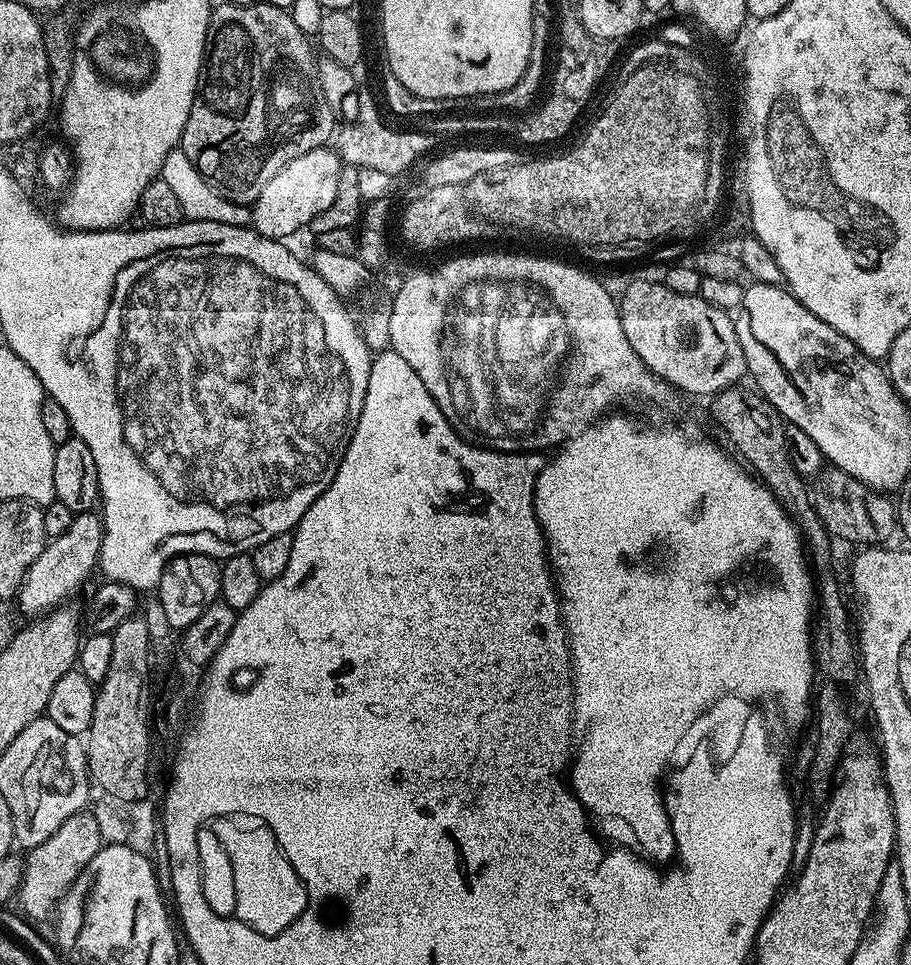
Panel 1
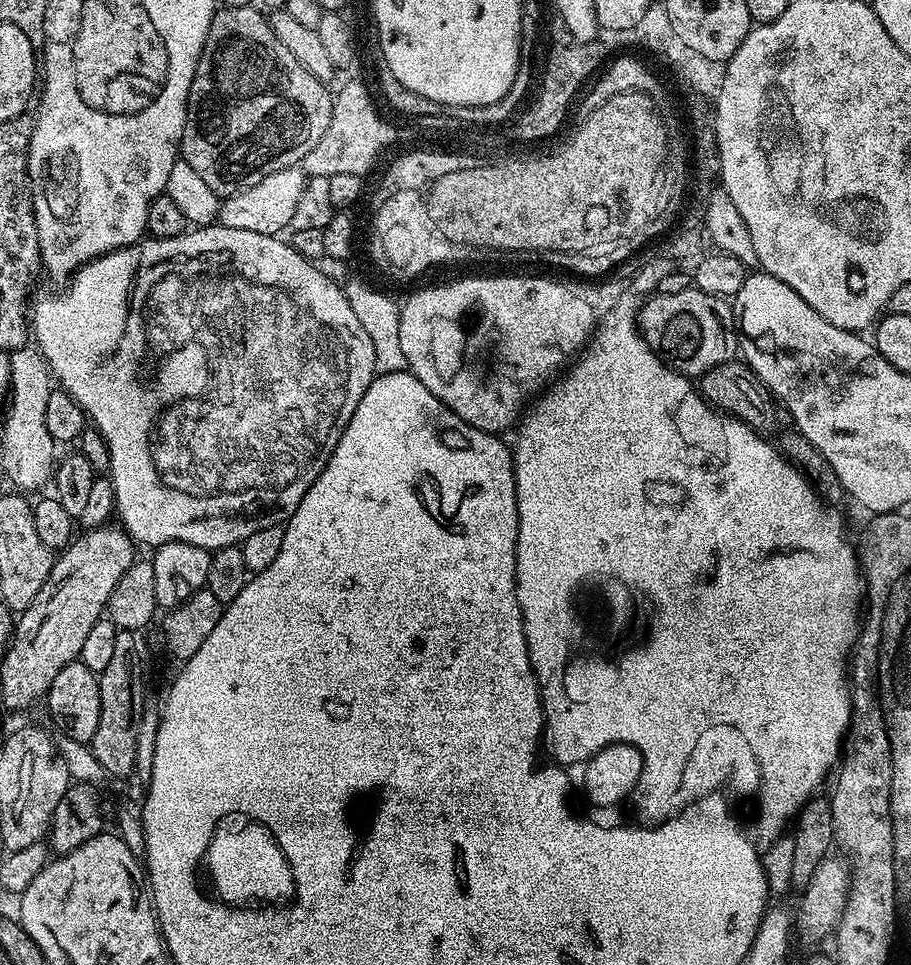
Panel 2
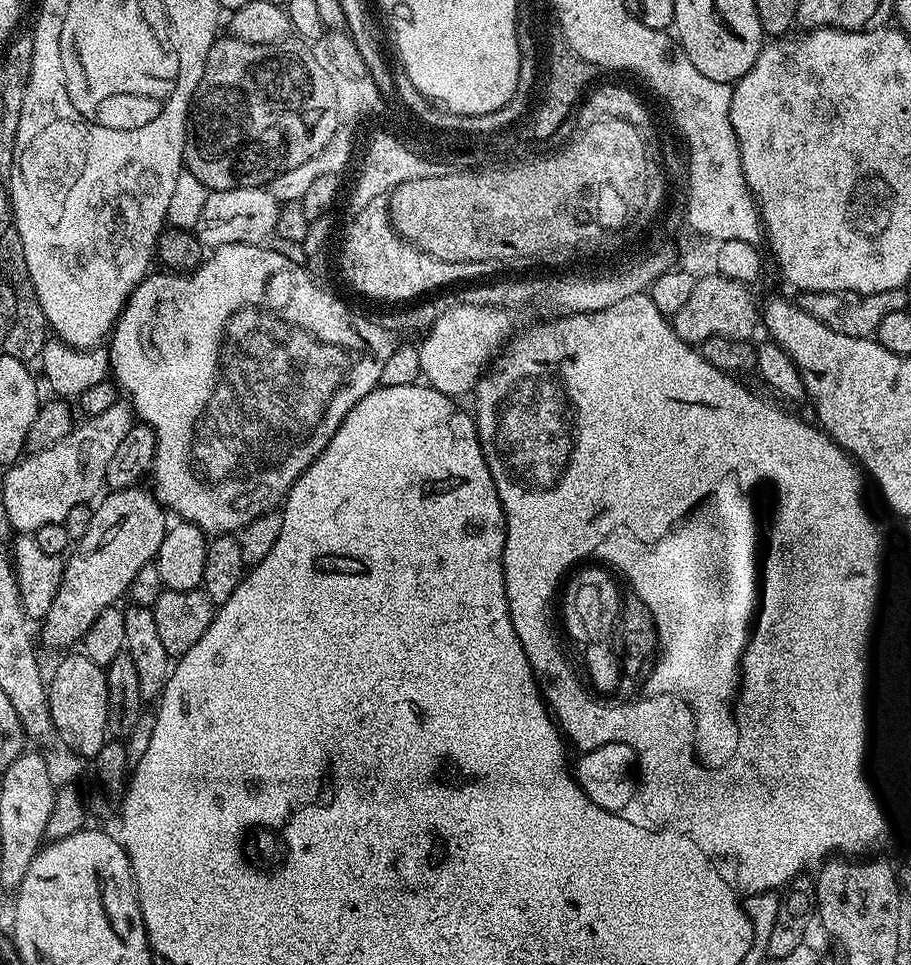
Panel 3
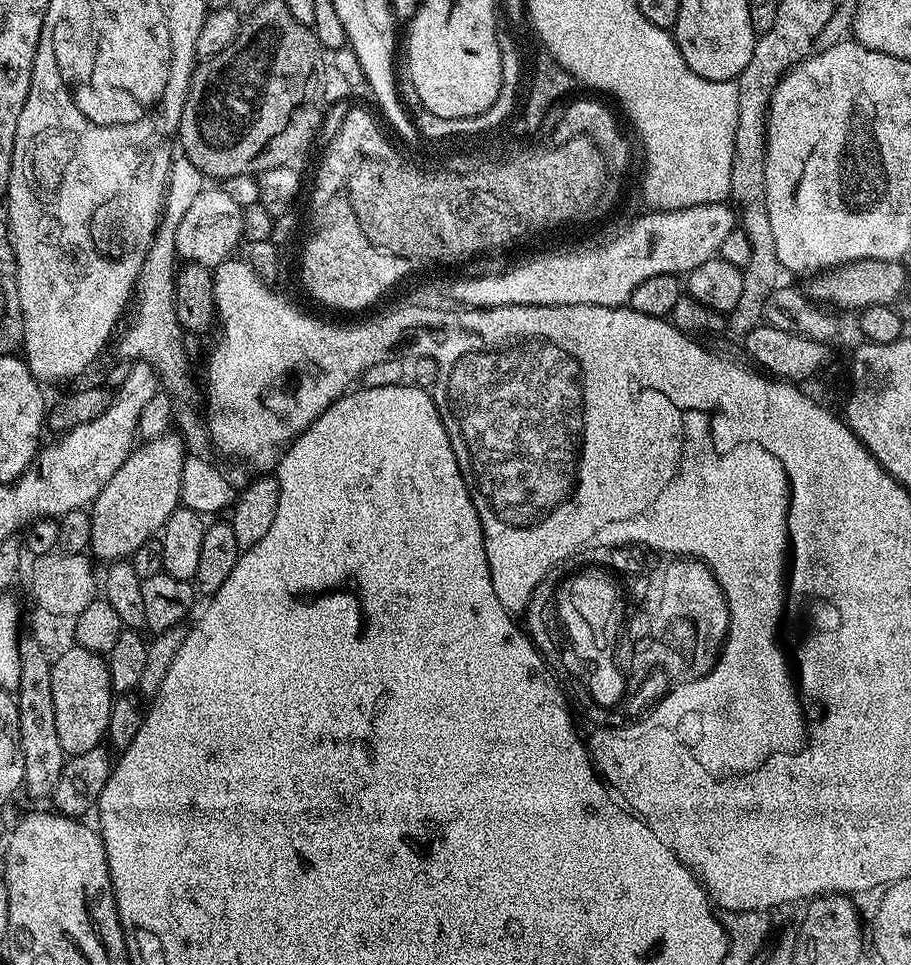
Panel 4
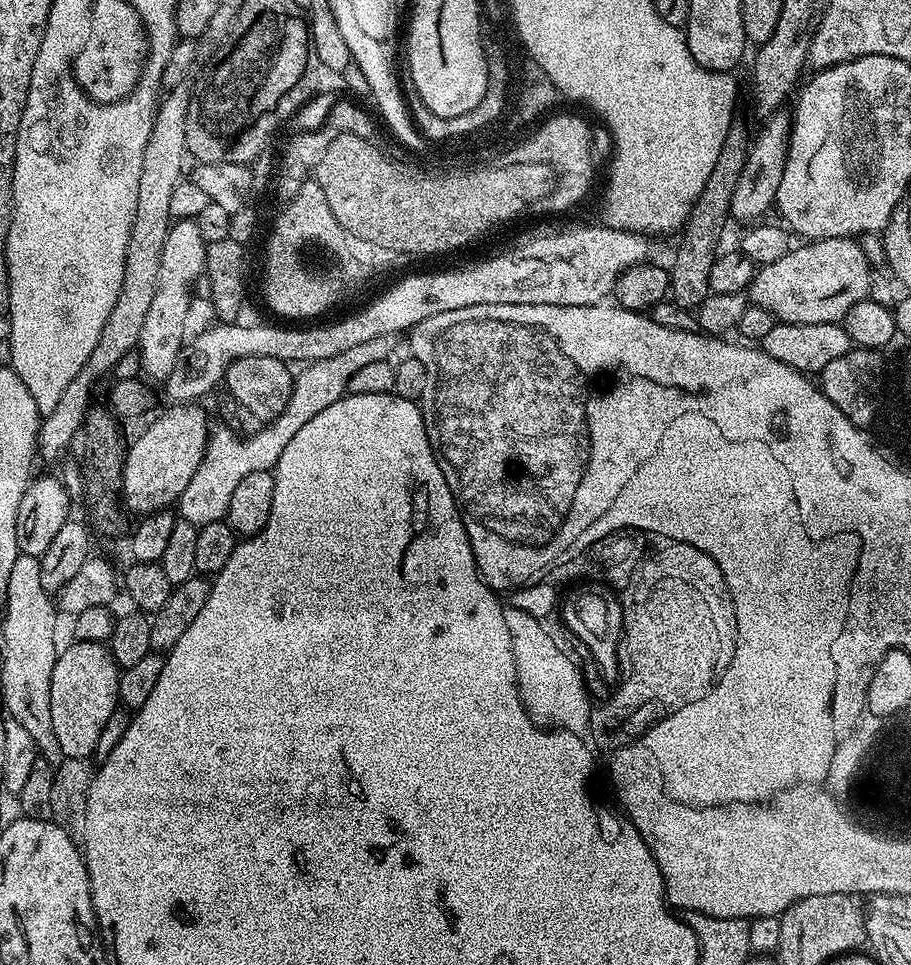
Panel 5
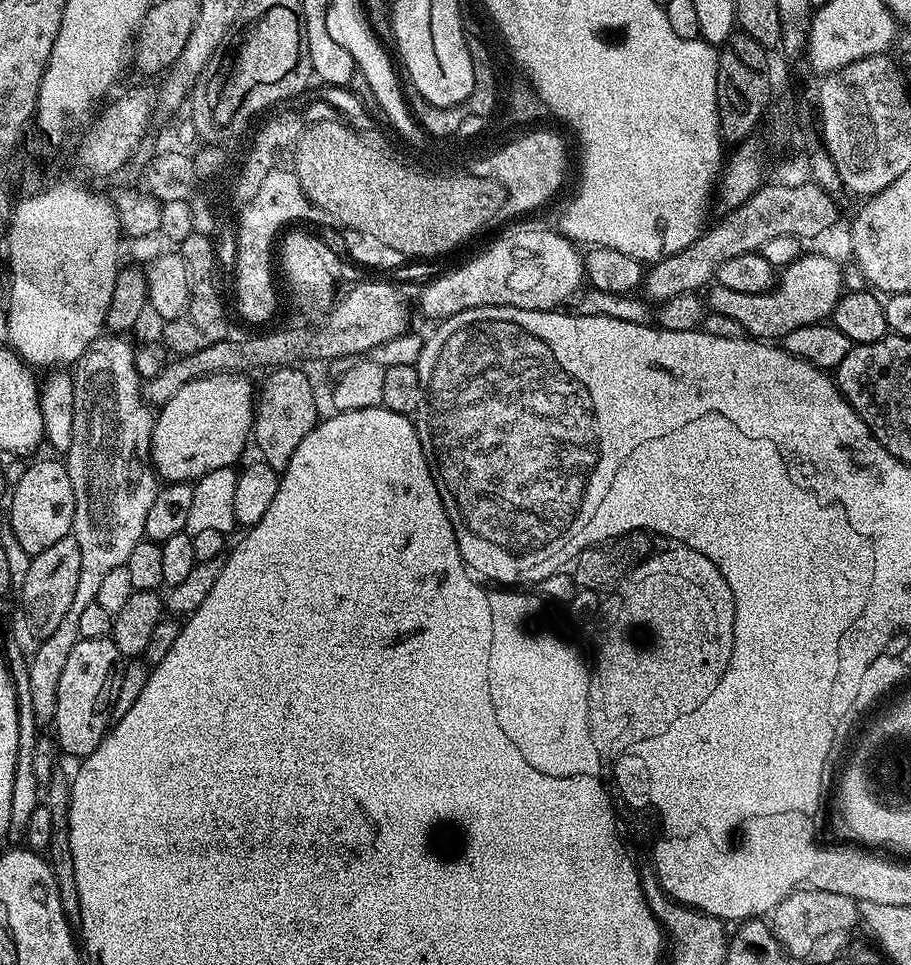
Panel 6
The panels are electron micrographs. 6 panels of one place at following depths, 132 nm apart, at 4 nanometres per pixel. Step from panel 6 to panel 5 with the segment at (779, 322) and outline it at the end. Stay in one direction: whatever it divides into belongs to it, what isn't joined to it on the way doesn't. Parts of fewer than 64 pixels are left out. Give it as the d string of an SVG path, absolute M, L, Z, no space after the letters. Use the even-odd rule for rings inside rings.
M851 237L801 243L789 249L777 262L761 265L748 287L748 298L759 308L770 310L777 321L786 324L843 321L850 307L867 299L871 264L859 243Z

